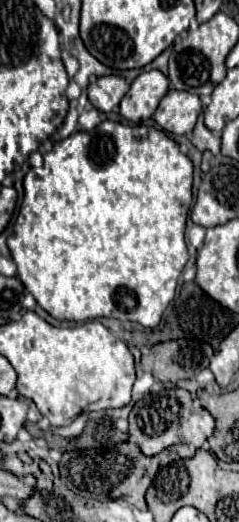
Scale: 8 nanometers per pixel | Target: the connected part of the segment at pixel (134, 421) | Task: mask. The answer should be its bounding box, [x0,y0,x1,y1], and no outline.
[129,388,213,456]

